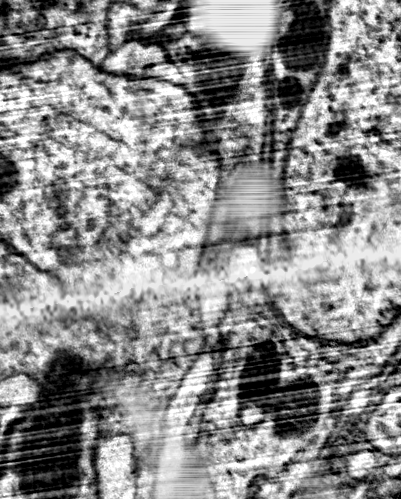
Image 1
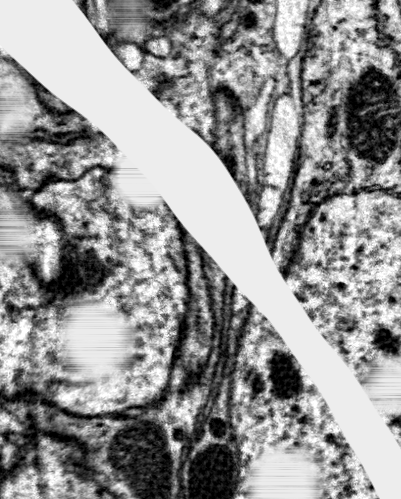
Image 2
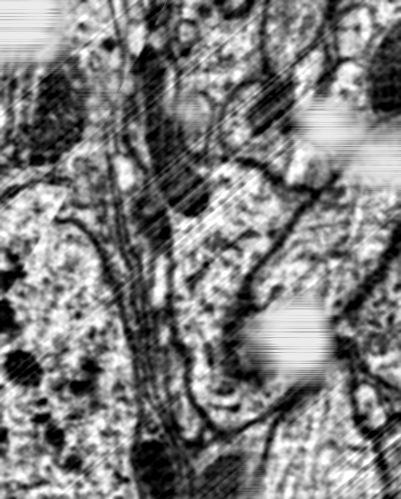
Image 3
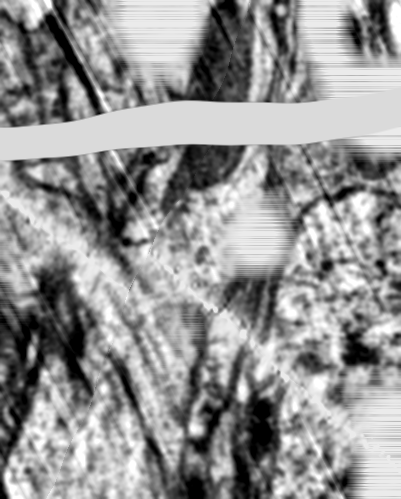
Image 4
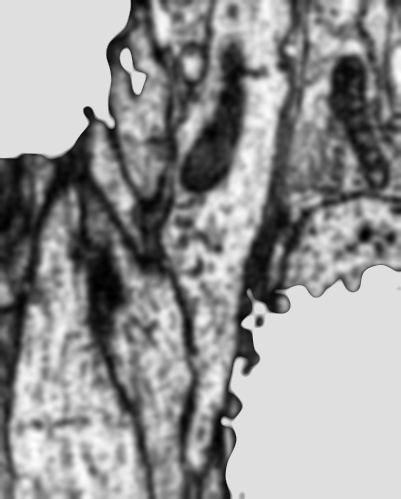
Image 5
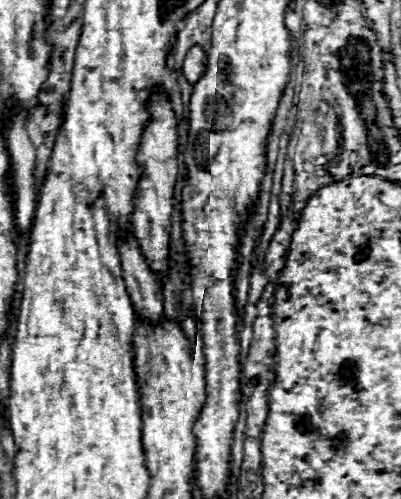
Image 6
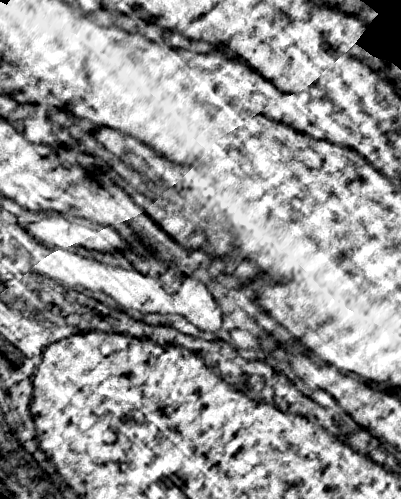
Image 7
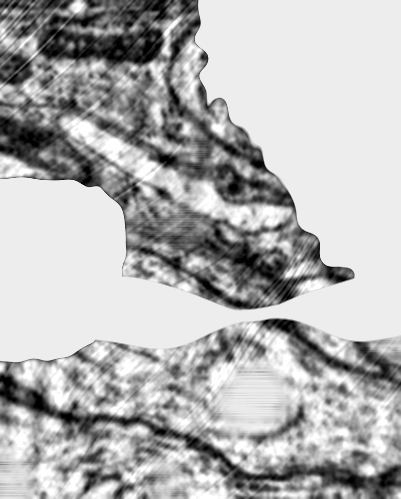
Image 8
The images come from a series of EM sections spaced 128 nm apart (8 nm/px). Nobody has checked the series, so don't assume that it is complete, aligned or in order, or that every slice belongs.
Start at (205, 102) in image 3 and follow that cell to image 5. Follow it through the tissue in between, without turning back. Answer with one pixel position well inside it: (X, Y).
(192, 62)

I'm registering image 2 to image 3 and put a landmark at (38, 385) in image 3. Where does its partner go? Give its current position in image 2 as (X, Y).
(366, 358)

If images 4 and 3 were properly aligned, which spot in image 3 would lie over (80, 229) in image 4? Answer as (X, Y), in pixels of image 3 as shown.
(293, 218)

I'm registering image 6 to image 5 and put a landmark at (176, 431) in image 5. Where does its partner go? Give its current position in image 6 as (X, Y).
(174, 451)

